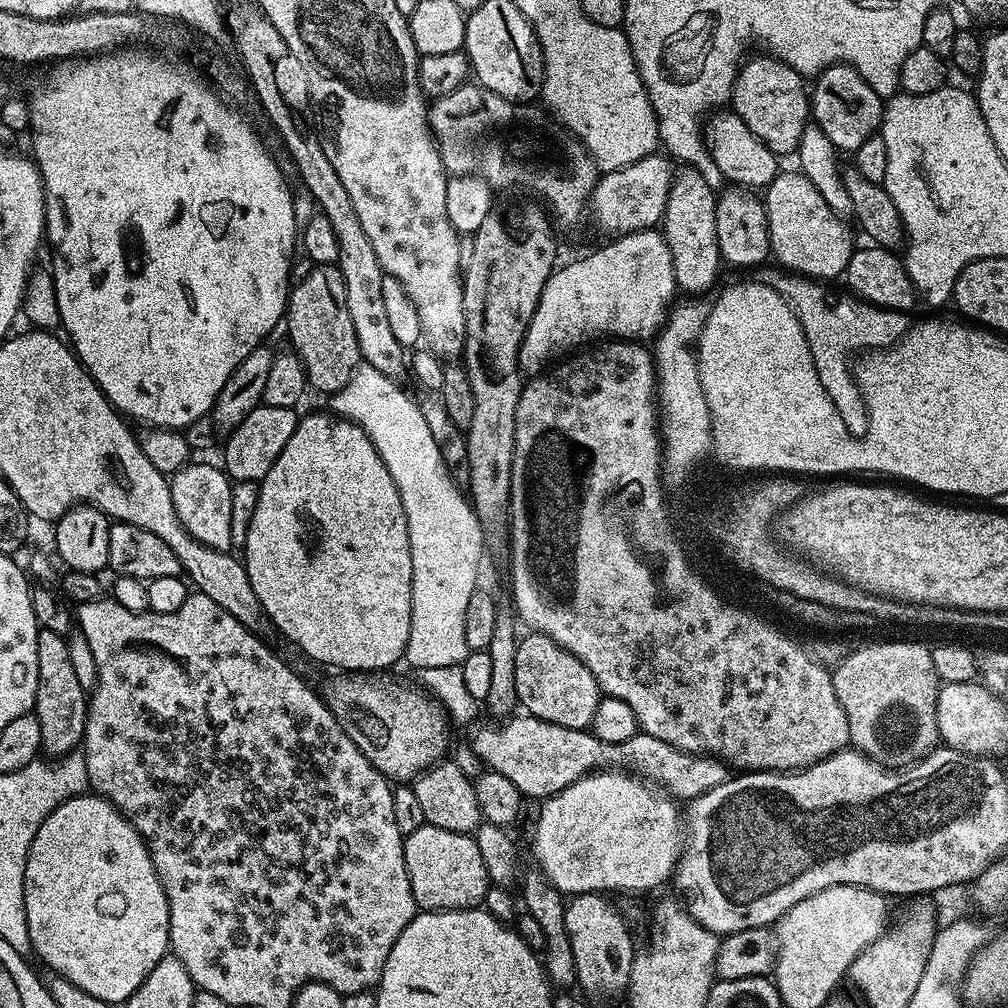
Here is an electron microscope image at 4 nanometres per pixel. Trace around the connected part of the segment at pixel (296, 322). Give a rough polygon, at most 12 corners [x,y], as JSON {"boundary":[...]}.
{"boundary":[[336,264],[291,285],[291,347],[308,383],[342,390],[362,361]]}

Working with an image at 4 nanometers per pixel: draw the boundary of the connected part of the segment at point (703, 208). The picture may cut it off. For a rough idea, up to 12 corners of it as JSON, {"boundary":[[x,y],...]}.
{"boundary":[[675,173],[662,235],[681,293],[722,269],[716,197],[706,178]]}

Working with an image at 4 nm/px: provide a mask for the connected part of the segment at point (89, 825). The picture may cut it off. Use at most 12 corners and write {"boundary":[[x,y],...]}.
{"boundary":[[102,796],[26,858],[33,953],[123,1005],[169,951],[148,847]]}

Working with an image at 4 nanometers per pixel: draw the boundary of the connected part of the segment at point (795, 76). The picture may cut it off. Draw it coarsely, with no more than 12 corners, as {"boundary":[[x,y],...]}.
{"boundary":[[753,55],[730,108],[777,157],[810,123],[805,77]]}

